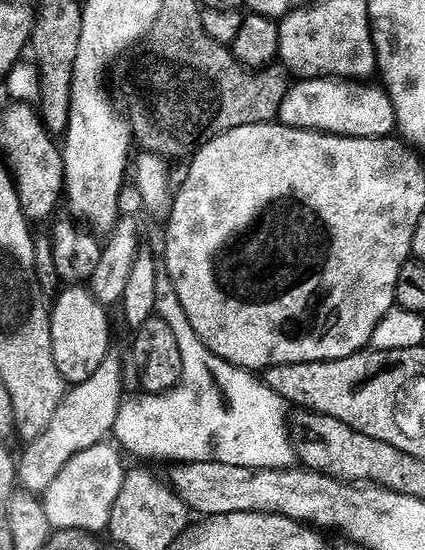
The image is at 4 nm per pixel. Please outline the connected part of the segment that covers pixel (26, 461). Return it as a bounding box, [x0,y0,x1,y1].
[17,371,123,495]

